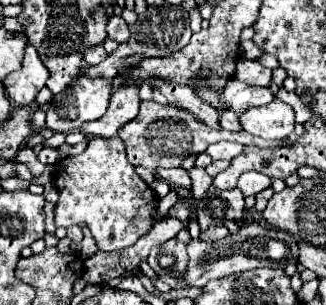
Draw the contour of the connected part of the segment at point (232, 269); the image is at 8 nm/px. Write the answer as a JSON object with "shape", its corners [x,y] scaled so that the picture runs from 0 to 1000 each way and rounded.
{"shape":[[[752,734],[752,741],[739,741],[739,754],[727,767],[702,767],[696,780],[684,780],[672,793],[586,787],[574,807],[580,879],[561,898],[561,918],[574,918],[586,938],[629,938],[641,918],[666,918],[666,911],[684,911],[702,898],[727,898],[727,892],[752,892],[752,885],[776,885],[776,879],[801,879],[801,872],[868,879],[868,859],[813,846],[813,833],[819,833],[819,793],[813,787],[825,787],[825,780],[874,793],[880,767],[837,754],[837,748],[813,754],[794,734]]]}

